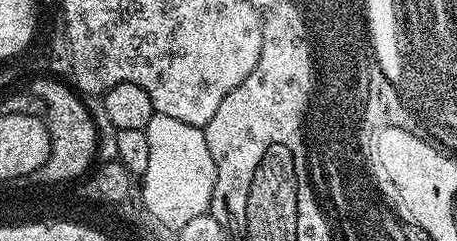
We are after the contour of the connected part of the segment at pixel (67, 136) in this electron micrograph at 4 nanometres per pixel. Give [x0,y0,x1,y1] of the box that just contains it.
[29,75,99,178]

